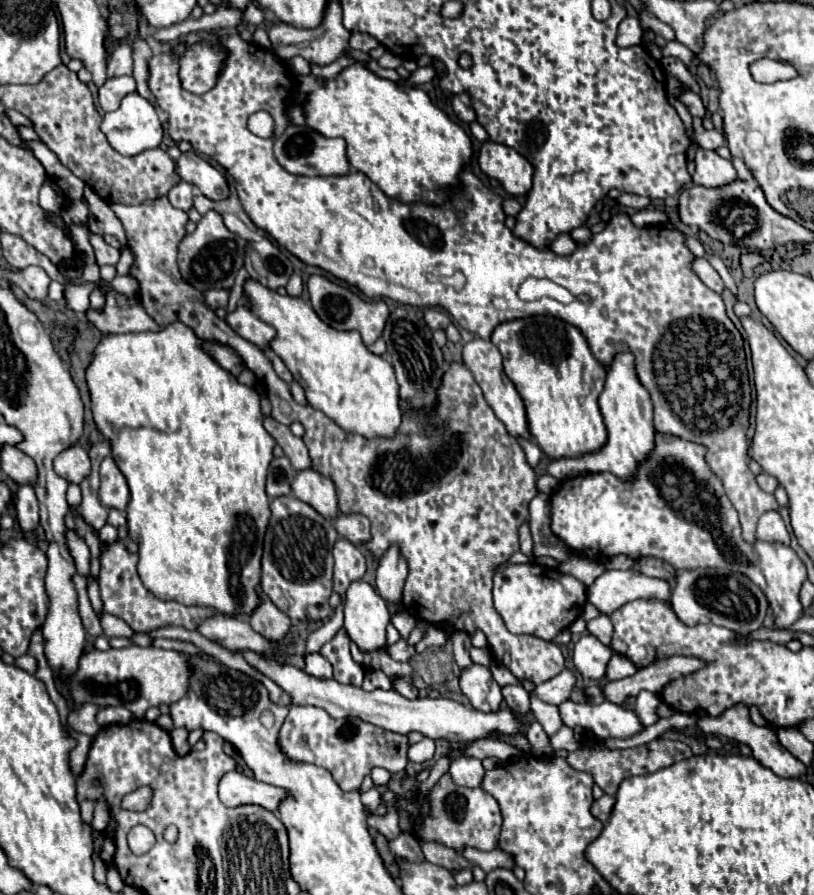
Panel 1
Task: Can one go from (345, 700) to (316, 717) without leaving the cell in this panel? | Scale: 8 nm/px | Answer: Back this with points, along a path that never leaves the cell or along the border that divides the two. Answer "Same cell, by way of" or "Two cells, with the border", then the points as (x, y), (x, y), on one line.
Two cells, with the border (292, 705), (316, 706), (316, 708), (325, 710), (330, 718), (352, 717), (353, 719), (369, 722), (390, 732)

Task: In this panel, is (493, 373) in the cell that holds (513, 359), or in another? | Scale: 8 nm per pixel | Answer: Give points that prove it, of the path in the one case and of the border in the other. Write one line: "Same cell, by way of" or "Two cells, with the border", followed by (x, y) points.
Two cells, with the border (490, 339), (502, 355), (506, 376), (514, 383), (516, 390), (524, 401), (528, 426), (530, 427), (533, 441)

